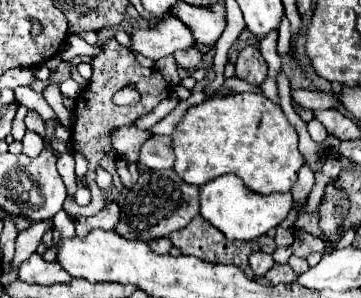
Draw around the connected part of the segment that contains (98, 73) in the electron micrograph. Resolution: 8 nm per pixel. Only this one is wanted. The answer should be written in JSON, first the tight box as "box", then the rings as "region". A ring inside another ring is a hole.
{"box":[64,38,170,220],"region":[[[114,38],[108,40],[104,46],[102,46],[102,54],[98,54],[94,60],[92,60],[92,68],[94,68],[94,76],[92,76],[92,82],[88,88],[84,88],[84,92],[78,96],[78,104],[76,104],[76,120],[74,120],[74,126],[72,126],[72,148],[74,152],[80,152],[86,156],[88,160],[88,174],[84,176],[86,182],[88,182],[88,188],[92,192],[92,200],[88,206],[80,208],[76,204],[76,200],[72,196],[66,198],[64,202],[64,210],[70,218],[78,220],[78,218],[88,218],[88,216],[94,216],[96,212],[100,212],[106,204],[114,202],[124,190],[124,184],[116,172],[116,162],[120,160],[120,154],[114,150],[112,146],[112,132],[120,126],[120,124],[128,124],[132,126],[136,120],[130,120],[132,118],[140,118],[148,112],[152,112],[156,108],[156,104],[160,104],[162,98],[168,98],[170,96],[170,84],[162,78],[162,74],[154,68],[144,68],[136,62],[134,54],[128,52],[128,48],[120,46]],[[126,84],[134,84],[136,88],[140,88],[140,94],[142,94],[142,100],[136,104],[136,106],[124,106],[120,110],[116,110],[114,102],[110,100],[112,94],[120,88],[124,88]],[[96,166],[104,166],[112,178],[114,178],[114,190],[112,192],[102,192],[98,186],[96,186]]]}

